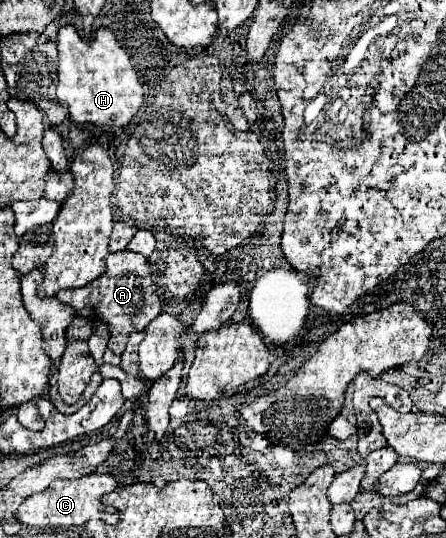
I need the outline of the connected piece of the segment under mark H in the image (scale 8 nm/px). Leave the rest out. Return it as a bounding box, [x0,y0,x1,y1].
[57,26,144,126]

